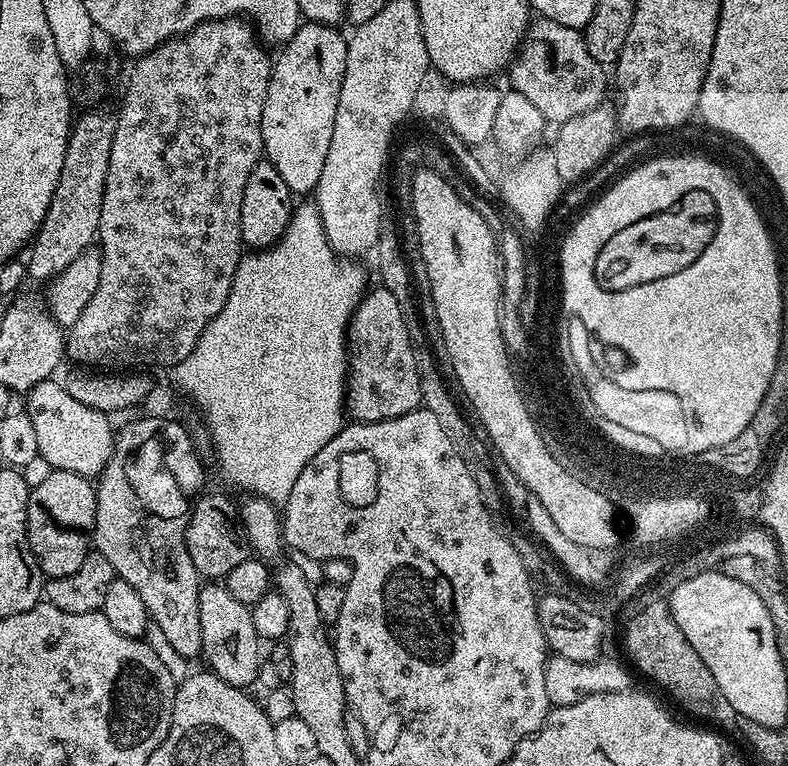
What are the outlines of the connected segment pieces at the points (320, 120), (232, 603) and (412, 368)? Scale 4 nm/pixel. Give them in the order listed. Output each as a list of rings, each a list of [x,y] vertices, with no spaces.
[[[301,23],[299,30],[290,38],[288,43],[279,49],[280,57],[275,57],[272,66],[272,77],[268,83],[266,102],[262,110],[262,142],[264,143],[264,156],[272,163],[274,170],[282,174],[282,179],[293,194],[300,192],[315,193],[318,186],[318,178],[322,178],[322,166],[326,166],[326,154],[330,154],[330,137],[334,135],[334,114],[338,114],[338,94],[342,90],[342,78],[346,74],[346,50],[348,42],[345,33],[340,33],[339,27],[330,24]]]
[[[208,582],[200,589],[200,621],[202,622],[202,642],[204,650],[203,659],[208,659],[207,667],[215,672],[218,678],[222,678],[228,684],[233,684],[236,688],[247,689],[248,684],[257,683],[262,657],[260,657],[260,647],[262,641],[260,635],[254,630],[252,622],[252,609],[249,605],[238,602],[230,590],[224,588],[223,583]]]
[[[377,286],[373,292],[372,289],[365,291],[360,299],[360,305],[352,316],[348,330],[348,354],[350,367],[346,381],[346,412],[353,421],[393,420],[407,412],[415,412],[421,407],[420,383],[410,334],[406,330],[402,310],[398,310],[398,298],[394,298],[394,294],[390,294],[388,288]]]

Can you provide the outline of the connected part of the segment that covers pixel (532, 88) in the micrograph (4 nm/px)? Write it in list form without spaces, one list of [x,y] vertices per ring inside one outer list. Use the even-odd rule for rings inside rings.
[[[537,19],[512,57],[506,75],[511,91],[522,94],[542,114],[549,125],[565,124],[570,118],[605,103],[605,65],[598,63],[586,50],[581,29],[562,26],[562,22]]]

